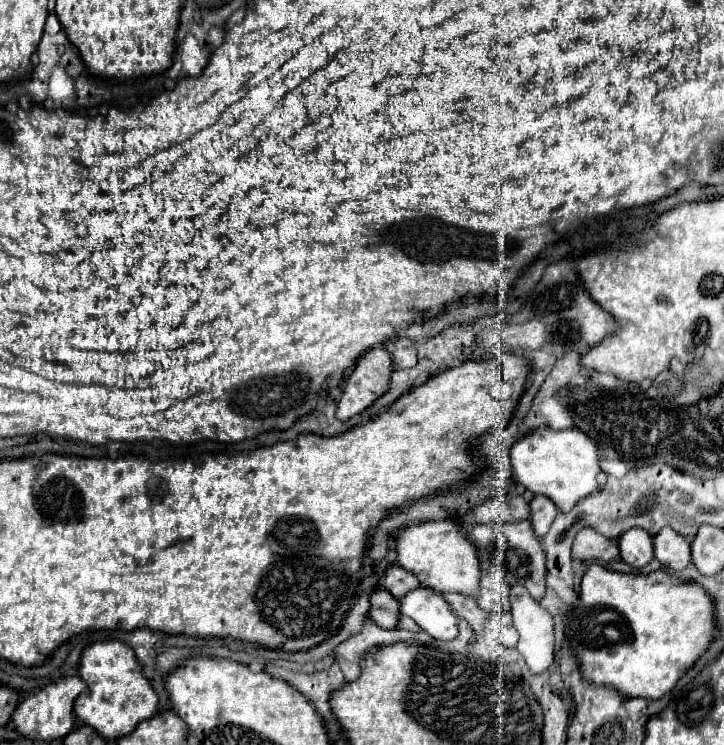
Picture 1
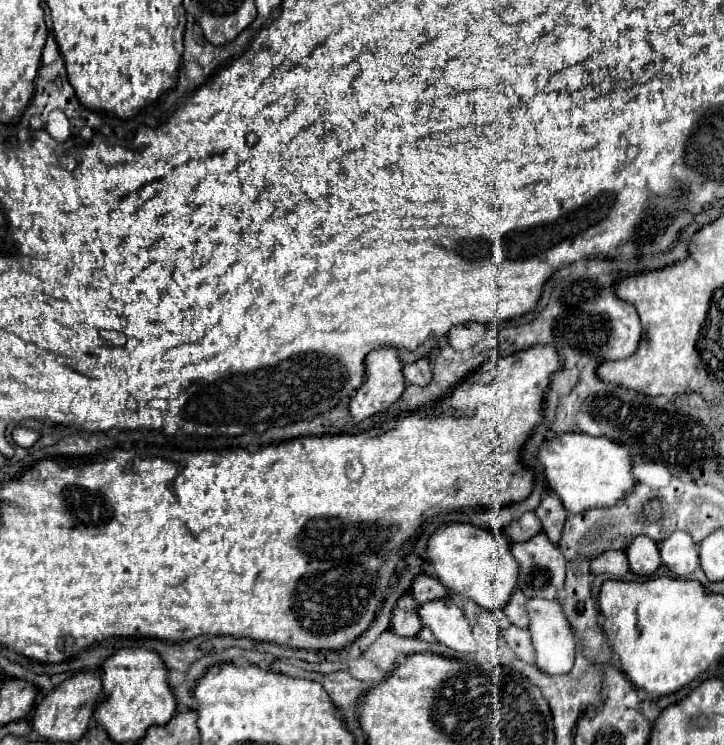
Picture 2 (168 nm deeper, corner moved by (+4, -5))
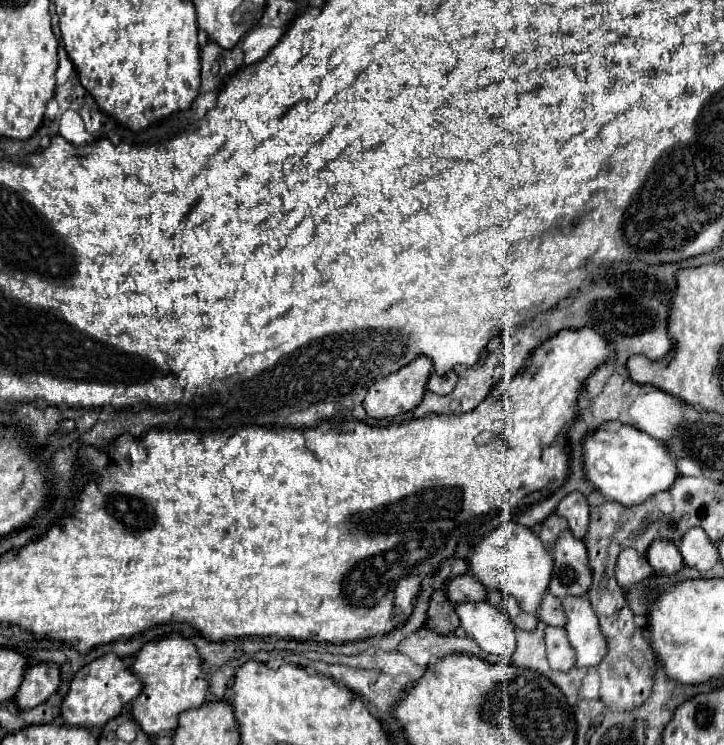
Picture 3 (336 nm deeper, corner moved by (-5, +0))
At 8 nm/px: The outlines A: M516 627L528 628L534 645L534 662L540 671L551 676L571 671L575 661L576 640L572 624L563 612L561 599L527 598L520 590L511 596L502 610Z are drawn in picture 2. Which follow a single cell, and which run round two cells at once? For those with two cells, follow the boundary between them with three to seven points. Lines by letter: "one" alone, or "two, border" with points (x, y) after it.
A: two, border (528, 598), (525, 604), (525, 610), (529, 618), (528, 628)

